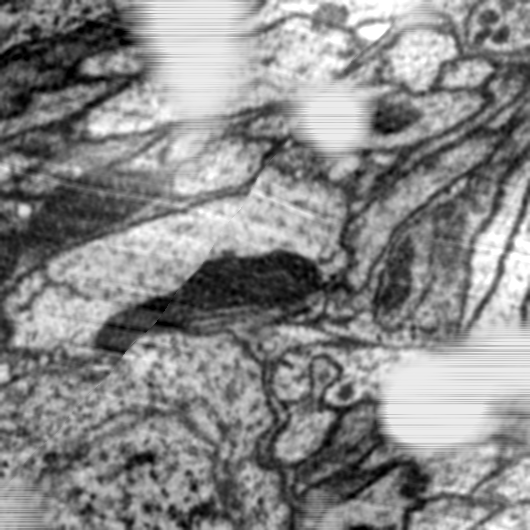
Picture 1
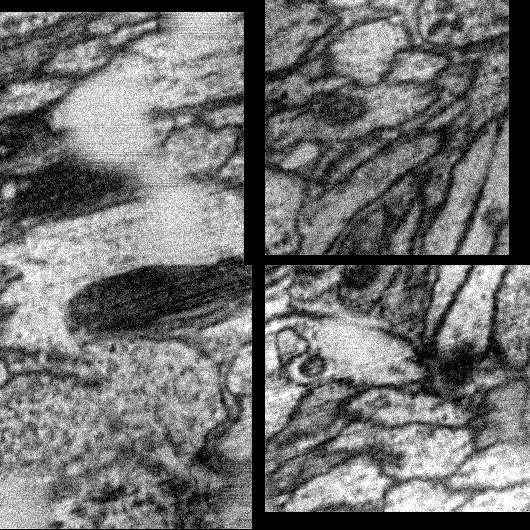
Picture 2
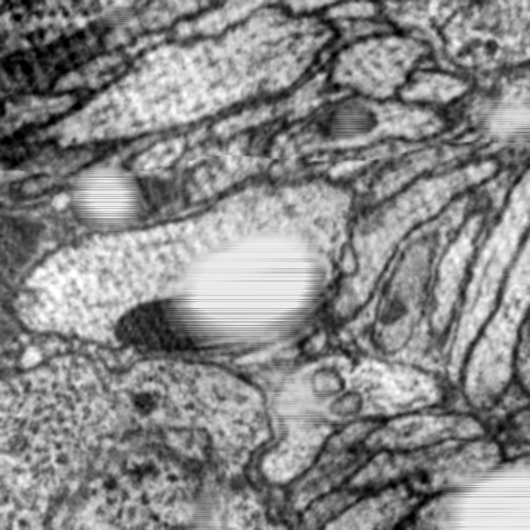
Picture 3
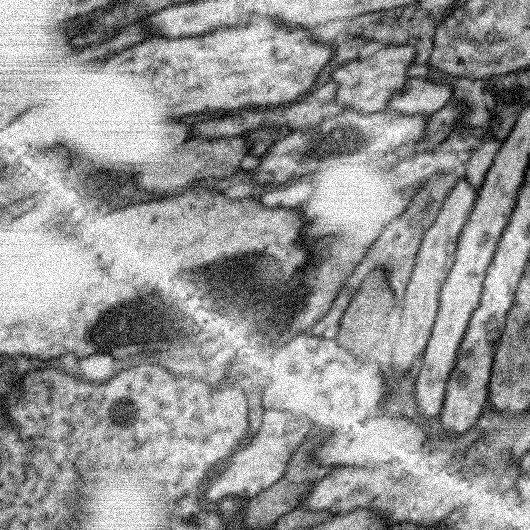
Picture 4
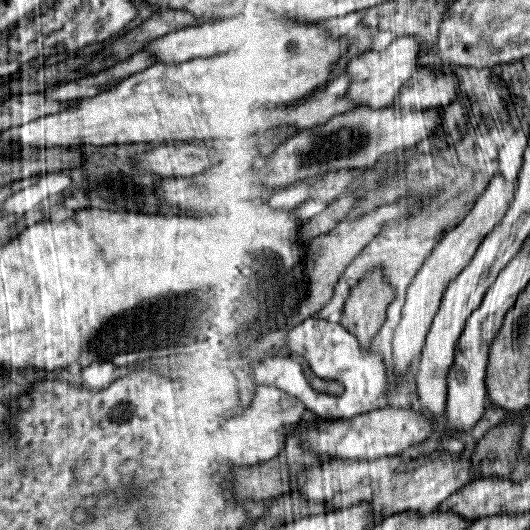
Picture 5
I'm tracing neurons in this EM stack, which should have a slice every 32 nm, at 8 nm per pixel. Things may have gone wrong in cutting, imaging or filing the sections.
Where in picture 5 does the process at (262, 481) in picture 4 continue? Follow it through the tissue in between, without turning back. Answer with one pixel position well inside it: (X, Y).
(251, 437)

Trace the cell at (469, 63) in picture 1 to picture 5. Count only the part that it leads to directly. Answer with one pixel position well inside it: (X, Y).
(421, 91)

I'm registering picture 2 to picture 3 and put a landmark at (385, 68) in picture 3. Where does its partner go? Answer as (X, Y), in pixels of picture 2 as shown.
(369, 55)

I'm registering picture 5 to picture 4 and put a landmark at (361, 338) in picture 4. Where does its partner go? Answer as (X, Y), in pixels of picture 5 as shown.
(364, 324)

